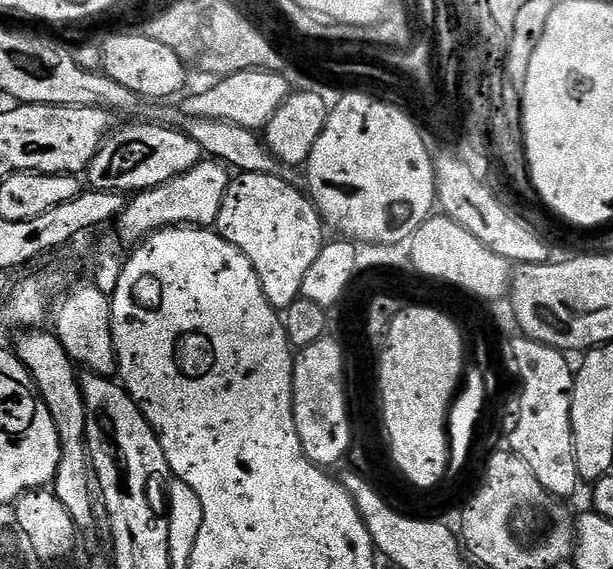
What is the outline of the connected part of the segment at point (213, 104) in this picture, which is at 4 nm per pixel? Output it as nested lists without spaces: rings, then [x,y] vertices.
[[[245,69],[241,73],[216,78],[212,87],[199,91],[181,103],[181,110],[189,117],[207,118],[217,122],[229,122],[258,132],[266,128],[267,122],[281,109],[281,105],[292,94],[293,87],[282,73]]]

